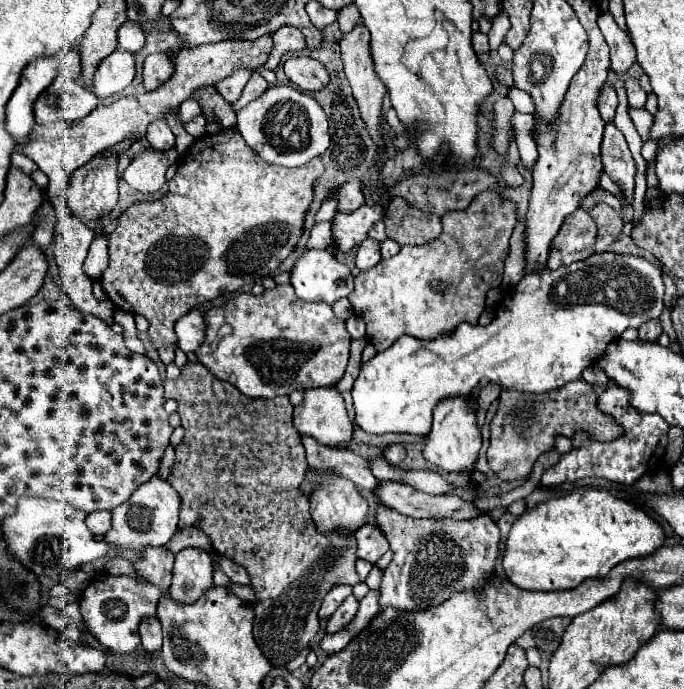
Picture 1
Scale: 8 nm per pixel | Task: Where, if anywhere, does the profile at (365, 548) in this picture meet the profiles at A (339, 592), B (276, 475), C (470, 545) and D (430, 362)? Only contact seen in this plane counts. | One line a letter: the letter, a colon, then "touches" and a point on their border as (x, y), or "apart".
A: apart
B: touches (357, 545)
C: touches (382, 534)
D: apart

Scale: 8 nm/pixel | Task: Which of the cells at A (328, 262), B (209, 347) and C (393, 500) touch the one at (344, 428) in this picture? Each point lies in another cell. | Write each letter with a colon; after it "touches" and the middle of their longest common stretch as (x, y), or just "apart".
A: apart
B: touches (319, 386)
C: apart

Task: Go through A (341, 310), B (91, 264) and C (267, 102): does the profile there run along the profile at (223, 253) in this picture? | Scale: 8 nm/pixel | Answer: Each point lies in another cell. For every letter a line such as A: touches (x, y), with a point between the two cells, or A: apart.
A: apart
B: touches (108, 258)
C: touches (271, 162)

